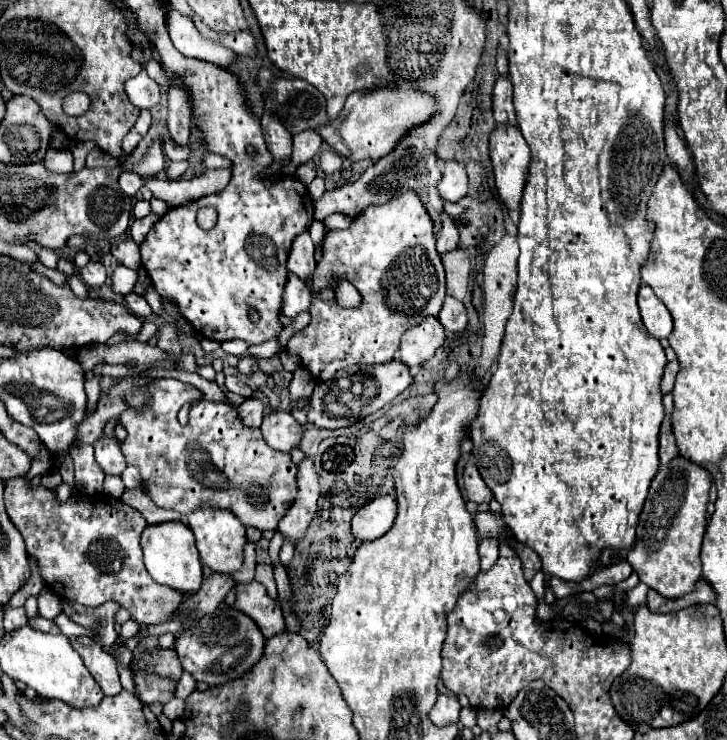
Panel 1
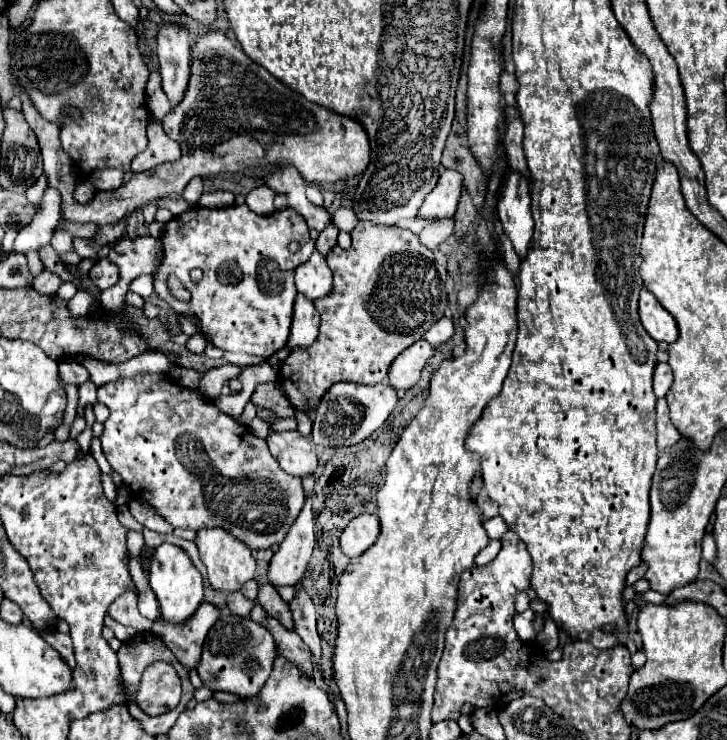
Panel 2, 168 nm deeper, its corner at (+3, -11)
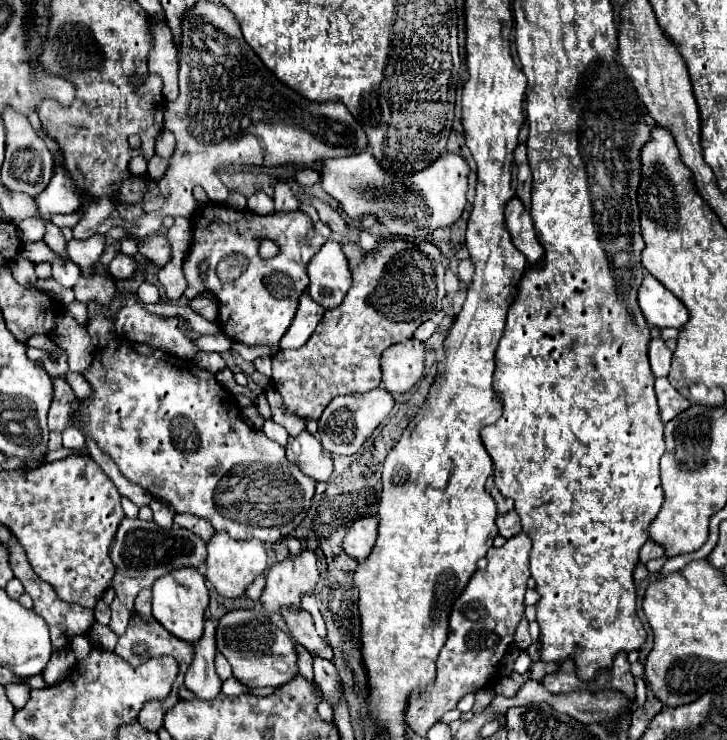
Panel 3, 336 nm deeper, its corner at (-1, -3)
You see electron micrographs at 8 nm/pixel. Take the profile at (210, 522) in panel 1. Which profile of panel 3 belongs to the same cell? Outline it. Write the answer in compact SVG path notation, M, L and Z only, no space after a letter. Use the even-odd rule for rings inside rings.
M215 532L215 536L207 542L205 578L215 586L215 590L223 598L243 596L247 586L259 574L263 574L265 568L267 568L267 550L261 540L233 540L227 536L227 532Z

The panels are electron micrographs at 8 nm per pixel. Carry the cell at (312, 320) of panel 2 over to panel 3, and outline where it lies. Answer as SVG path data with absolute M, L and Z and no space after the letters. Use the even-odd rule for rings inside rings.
M303 292L299 298L299 308L297 308L297 314L293 318L293 324L289 326L289 330L281 338L279 346L281 348L301 348L315 332L323 314L325 314L325 310L317 302L313 302L307 296L307 292Z

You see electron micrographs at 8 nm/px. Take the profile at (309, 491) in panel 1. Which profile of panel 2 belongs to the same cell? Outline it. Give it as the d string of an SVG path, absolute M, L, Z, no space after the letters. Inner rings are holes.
M311 498L305 500L305 506L293 528L287 532L285 540L279 544L279 550L273 554L269 564L269 582L279 584L297 584L307 568L311 552L315 548L315 522L311 510Z

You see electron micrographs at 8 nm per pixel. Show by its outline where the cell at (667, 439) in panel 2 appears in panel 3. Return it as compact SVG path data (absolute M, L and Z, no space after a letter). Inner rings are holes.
M657 378L655 380L655 392L657 392L657 400L659 400L659 408L661 408L661 420L669 422L673 420L679 412L687 410L691 404L687 398L683 398L671 384L667 378Z

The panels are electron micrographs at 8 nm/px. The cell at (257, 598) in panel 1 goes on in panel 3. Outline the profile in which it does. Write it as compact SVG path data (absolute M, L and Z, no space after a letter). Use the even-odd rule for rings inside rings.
M315 658L313 660L313 668L315 668L315 682L321 688L323 698L331 706L339 704L339 700L343 696L343 684L339 680L339 674L337 674L335 664L331 660L325 660L325 658Z

